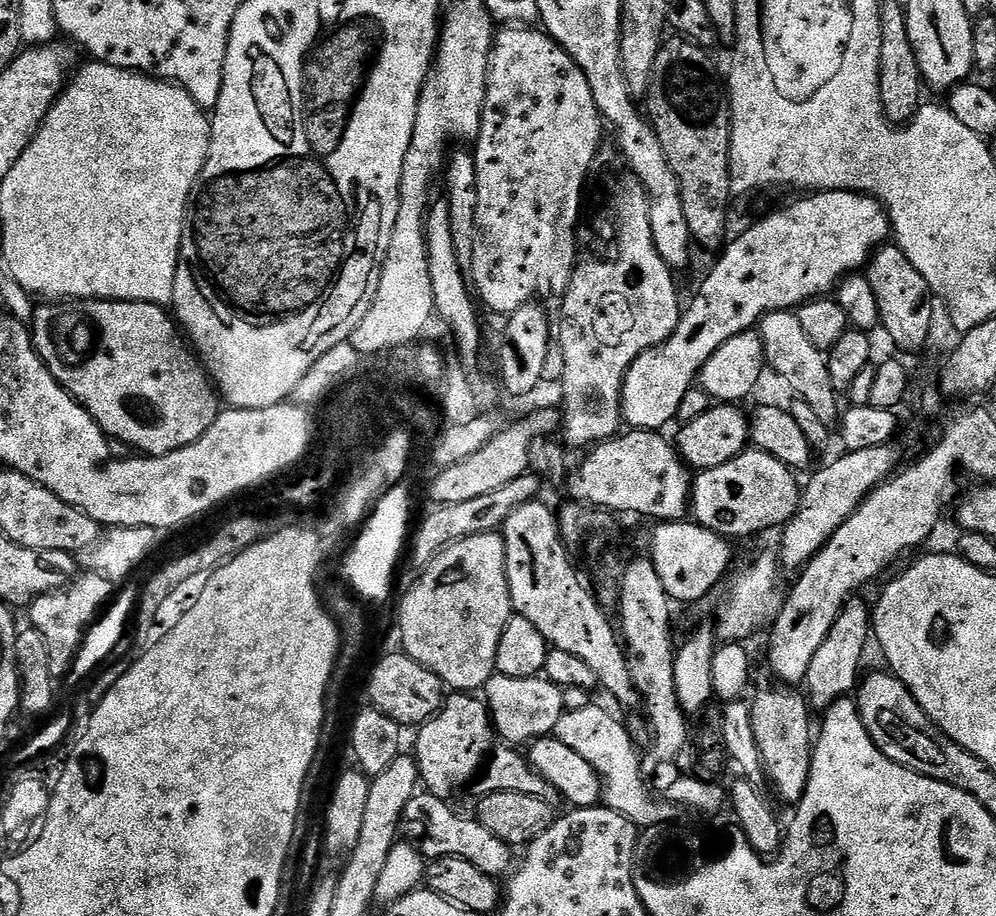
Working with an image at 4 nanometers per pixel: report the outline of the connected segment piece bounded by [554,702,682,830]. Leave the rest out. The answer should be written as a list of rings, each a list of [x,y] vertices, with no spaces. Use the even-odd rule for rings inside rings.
[[[591,702],[585,709],[565,711],[556,727],[555,739],[561,740],[574,754],[579,754],[594,766],[604,782],[603,803],[618,814],[622,814],[637,829],[647,830],[660,824],[670,824],[681,819],[682,808],[665,799],[651,800],[649,785],[642,767],[641,749],[632,741],[628,725],[612,712],[599,708]]]

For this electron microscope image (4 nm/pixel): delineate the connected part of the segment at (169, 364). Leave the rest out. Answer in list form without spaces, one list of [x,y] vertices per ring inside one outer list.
[[[83,299],[68,305],[70,305],[69,308],[60,308],[57,312],[52,308],[41,308],[41,306],[35,309],[35,316],[30,325],[32,342],[36,346],[36,353],[40,355],[42,362],[50,370],[50,374],[54,374],[56,381],[92,415],[94,422],[98,422],[98,426],[104,431],[105,436],[128,443],[135,450],[155,458],[198,442],[202,438],[202,434],[206,434],[206,430],[210,430],[210,426],[222,411],[221,397],[218,395],[203,363],[198,362],[197,357],[193,355],[193,349],[186,343],[177,321],[169,313],[168,317],[164,313],[167,311],[161,305],[134,302],[133,300]]]

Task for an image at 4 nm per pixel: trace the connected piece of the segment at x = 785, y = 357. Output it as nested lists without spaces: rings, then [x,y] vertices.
[[[795,311],[771,312],[759,321],[758,331],[764,347],[764,358],[769,369],[772,368],[788,383],[791,394],[797,400],[806,401],[815,411],[817,417],[829,426],[837,423],[842,407],[838,401],[838,393],[834,390],[834,382],[830,382],[828,357],[810,342],[810,337],[802,331],[802,322]]]

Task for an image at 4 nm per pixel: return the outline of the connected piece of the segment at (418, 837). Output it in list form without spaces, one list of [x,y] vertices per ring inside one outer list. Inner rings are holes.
[[[418,794],[406,806],[402,814],[400,830],[403,839],[407,843],[419,848],[420,855],[432,860],[440,860],[444,856],[457,856],[466,858],[466,862],[474,862],[478,870],[497,878],[504,878],[513,871],[513,849],[506,842],[494,838],[486,826],[482,826],[479,820],[459,816],[452,809],[449,801],[431,794]]]

